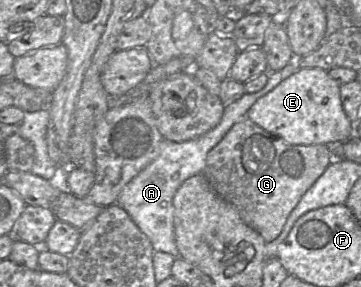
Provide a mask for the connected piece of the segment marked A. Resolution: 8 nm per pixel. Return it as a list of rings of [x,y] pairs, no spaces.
[[[292,56],[291,61],[283,67],[281,70],[268,73],[268,80],[265,86],[255,93],[244,93],[239,99],[229,102],[224,106],[224,112],[220,122],[210,131],[205,134],[185,142],[173,142],[167,139],[163,139],[158,156],[148,164],[137,176],[135,176],[128,184],[124,186],[117,202],[130,216],[133,222],[137,225],[142,233],[144,233],[150,240],[153,250],[155,252],[160,251],[168,253],[176,258],[180,257],[174,235],[174,213],[173,213],[173,197],[181,186],[181,184],[188,178],[202,174],[206,158],[210,150],[212,150],[231,129],[231,127],[240,119],[246,117],[249,108],[260,97],[271,91],[281,81],[295,73],[298,69],[298,58],[303,56]]]

